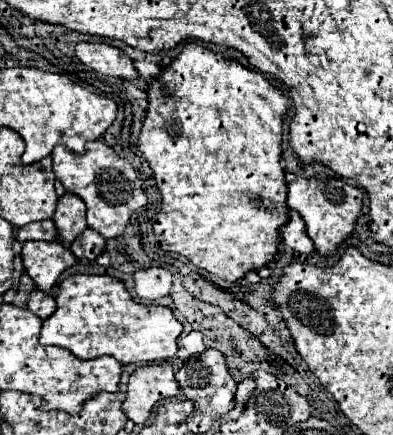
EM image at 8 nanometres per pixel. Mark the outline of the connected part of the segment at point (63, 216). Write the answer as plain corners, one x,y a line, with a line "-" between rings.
64,194
58,200
58,208
52,220
62,240
70,244
76,236
80,236
86,230
86,206
78,196

